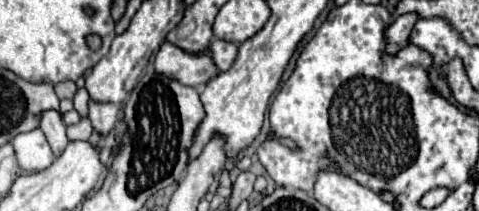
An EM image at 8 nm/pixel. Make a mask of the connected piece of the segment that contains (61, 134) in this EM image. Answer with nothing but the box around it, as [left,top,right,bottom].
[41,111,69,157]

